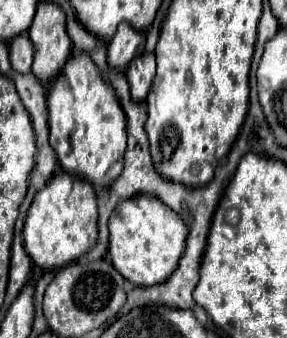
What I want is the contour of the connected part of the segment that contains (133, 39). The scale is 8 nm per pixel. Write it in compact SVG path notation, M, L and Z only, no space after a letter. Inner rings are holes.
M120 23L116 37L112 37L112 41L108 43L108 65L120 73L126 71L128 63L144 51L144 43L144 33L132 29L132 25Z

